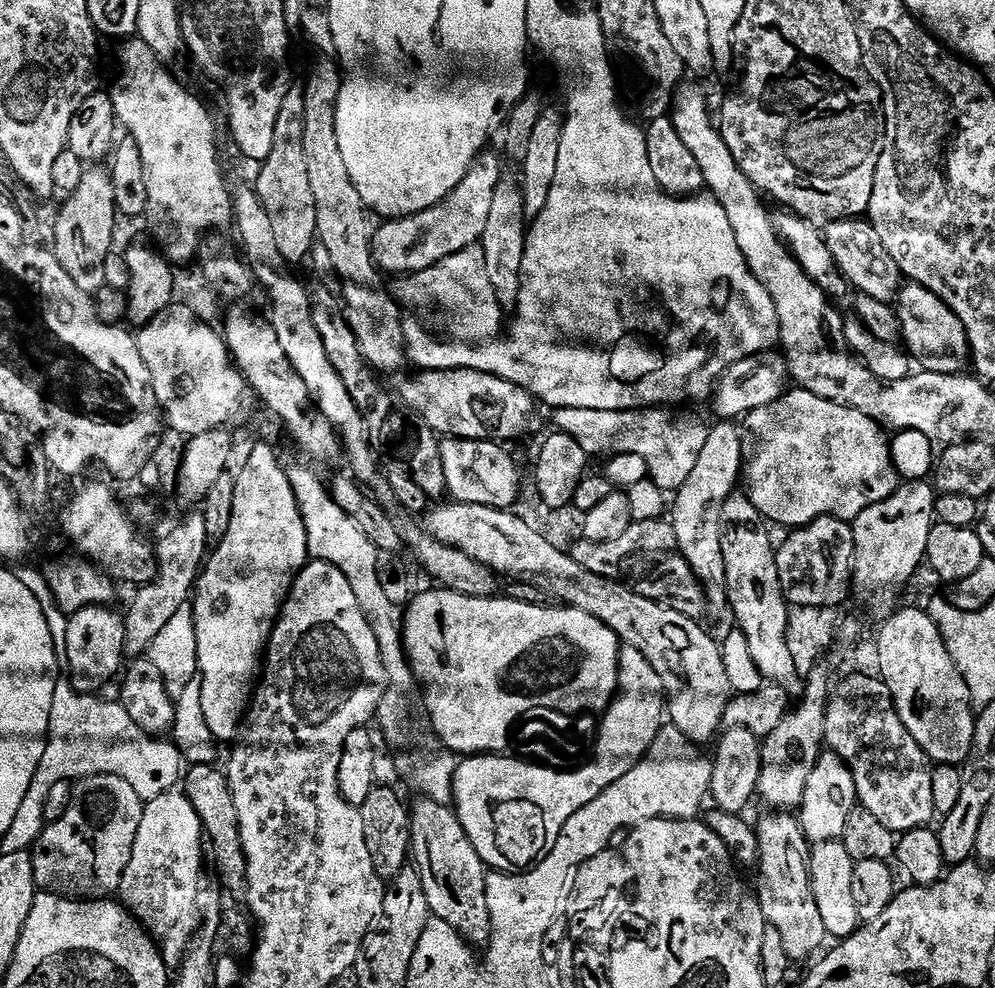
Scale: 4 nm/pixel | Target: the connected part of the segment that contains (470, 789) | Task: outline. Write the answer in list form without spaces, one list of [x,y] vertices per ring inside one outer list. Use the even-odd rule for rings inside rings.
[[[629,644],[621,645],[620,651],[616,653],[616,667],[615,673],[617,678],[614,679],[612,690],[608,693],[608,698],[604,704],[596,705],[594,708],[584,708],[584,720],[588,720],[588,744],[590,744],[590,752],[594,754],[596,764],[592,767],[585,768],[579,775],[556,775],[552,772],[542,772],[536,768],[526,768],[518,763],[514,756],[497,756],[495,754],[472,754],[467,758],[461,759],[456,766],[456,778],[454,780],[455,794],[454,811],[456,816],[462,822],[462,826],[466,830],[466,834],[470,838],[470,842],[478,850],[478,854],[482,858],[482,862],[489,868],[498,872],[526,872],[529,868],[537,865],[540,861],[544,860],[554,850],[554,846],[558,842],[558,838],[562,834],[562,826],[566,826],[566,822],[570,822],[570,818],[574,818],[574,814],[578,814],[578,810],[582,810],[582,806],[586,806],[590,802],[594,802],[594,798],[598,798],[598,794],[602,794],[610,786],[614,786],[614,782],[618,782],[618,778],[622,778],[626,774],[630,774],[630,770],[639,764],[644,756],[650,750],[650,746],[658,738],[661,728],[666,723],[666,693],[664,691],[664,683],[662,678],[658,678],[658,674],[654,670],[654,666],[650,666],[650,662],[646,662],[646,654],[642,648],[635,649],[634,646]]]

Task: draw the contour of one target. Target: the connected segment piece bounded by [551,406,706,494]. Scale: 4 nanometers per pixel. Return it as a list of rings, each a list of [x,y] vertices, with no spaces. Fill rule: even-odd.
[[[664,406],[654,408],[635,408],[633,412],[615,412],[614,410],[582,410],[581,408],[557,408],[551,413],[555,431],[570,434],[582,450],[586,450],[589,457],[604,456],[611,458],[618,454],[638,454],[646,458],[648,463],[648,475],[665,494],[675,494],[680,487],[690,478],[694,471],[694,465],[702,454],[704,437],[706,435],[705,425],[683,424],[676,410],[669,410]]]

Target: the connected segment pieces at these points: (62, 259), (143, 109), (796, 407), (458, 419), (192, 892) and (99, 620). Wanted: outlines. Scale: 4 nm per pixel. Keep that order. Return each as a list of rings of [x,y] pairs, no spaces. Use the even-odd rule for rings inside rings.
[[[92,166],[87,169],[78,185],[67,197],[64,209],[56,220],[54,251],[62,270],[74,278],[78,290],[94,294],[104,285],[106,256],[114,250],[112,235],[116,232],[116,199],[112,185],[112,173],[107,167]]]
[[[135,36],[121,44],[118,82],[110,95],[117,121],[132,128],[131,139],[142,150],[151,239],[173,265],[193,263],[208,231],[229,227],[234,220],[233,193],[230,188],[228,192],[216,153],[216,124],[207,106],[164,69],[165,63],[146,42]]]
[[[799,386],[793,387],[774,402],[770,402],[770,406],[762,406],[762,410],[754,410],[750,413],[746,418],[746,440],[750,445],[746,452],[746,484],[748,480],[746,495],[754,502],[756,509],[764,515],[765,521],[771,522],[773,525],[775,525],[774,523],[785,524],[785,529],[788,530],[803,528],[804,525],[823,516],[837,516],[839,520],[851,522],[855,520],[858,514],[862,514],[862,510],[890,498],[902,484],[901,476],[896,472],[895,462],[892,460],[889,433],[885,431],[880,423],[874,418],[862,414],[862,410],[854,410],[850,406],[835,404],[826,398],[818,398],[818,394],[810,394],[805,388]]]
[[[465,368],[415,374],[398,388],[398,395],[441,437],[507,442],[526,435],[536,424],[536,397],[500,376]]]
[[[173,790],[145,803],[142,826],[138,826],[138,838],[134,838],[134,850],[130,862],[126,862],[126,874],[122,874],[118,900],[133,916],[142,918],[144,931],[155,940],[165,964],[172,970],[183,965],[188,945],[196,939],[202,927],[201,921],[196,921],[196,915],[200,912],[200,887],[204,884],[204,856],[206,860],[204,827],[198,818],[198,810],[190,806],[183,791]]]
[[[99,604],[83,608],[68,616],[66,646],[62,649],[62,656],[66,661],[67,675],[77,692],[81,694],[99,693],[101,691],[99,688],[106,687],[115,676],[117,679],[125,663],[124,618],[119,611],[116,613],[114,609],[115,607]]]

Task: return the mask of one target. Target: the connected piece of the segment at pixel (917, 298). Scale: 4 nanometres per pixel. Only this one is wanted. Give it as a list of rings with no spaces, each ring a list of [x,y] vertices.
[[[908,282],[901,287],[894,307],[902,326],[903,343],[908,343],[907,351],[911,359],[920,360],[919,367],[923,371],[958,376],[967,369],[964,367],[969,367],[972,347],[968,344],[966,326],[962,326],[958,314],[954,314],[954,310],[950,310],[950,306],[942,302],[942,298],[938,298],[921,284]]]

